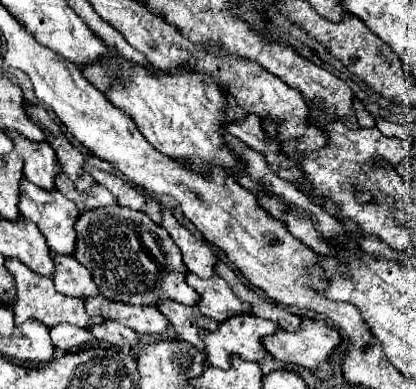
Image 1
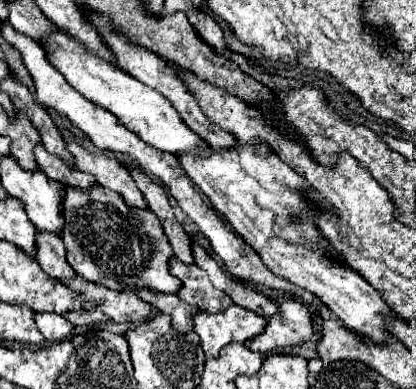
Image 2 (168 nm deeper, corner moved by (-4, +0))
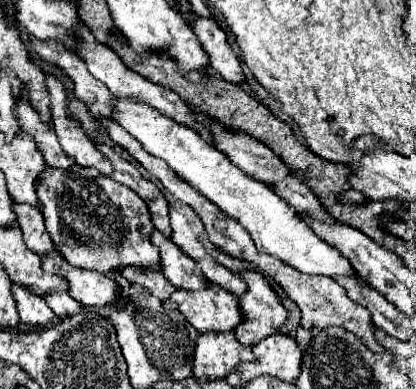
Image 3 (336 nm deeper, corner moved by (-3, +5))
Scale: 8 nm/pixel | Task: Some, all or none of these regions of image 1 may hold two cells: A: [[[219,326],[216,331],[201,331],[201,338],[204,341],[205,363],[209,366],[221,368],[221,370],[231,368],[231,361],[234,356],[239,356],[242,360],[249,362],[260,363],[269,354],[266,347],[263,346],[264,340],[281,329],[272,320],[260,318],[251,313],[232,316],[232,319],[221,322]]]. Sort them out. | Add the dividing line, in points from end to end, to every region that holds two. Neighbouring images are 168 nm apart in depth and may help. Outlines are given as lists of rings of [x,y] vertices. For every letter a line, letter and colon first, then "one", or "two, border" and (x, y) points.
A: one

